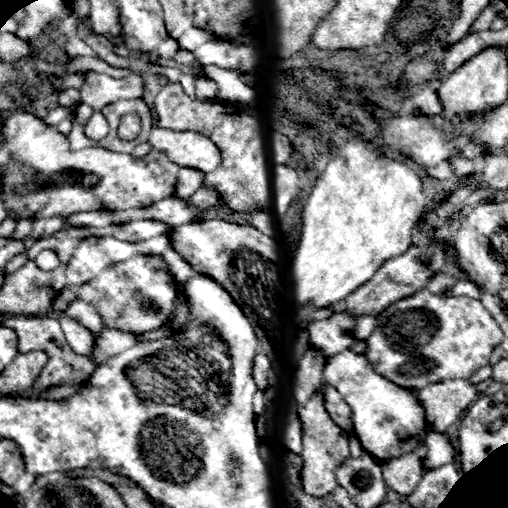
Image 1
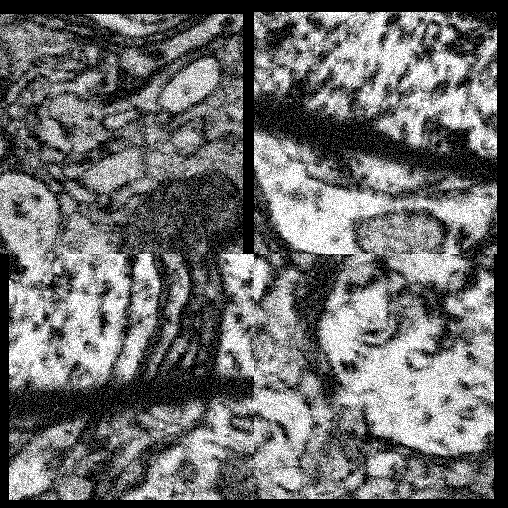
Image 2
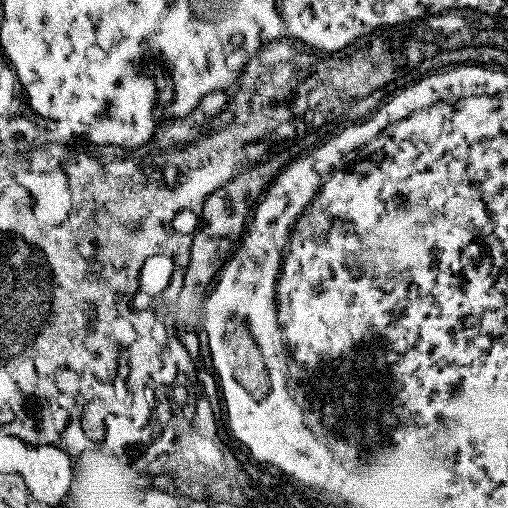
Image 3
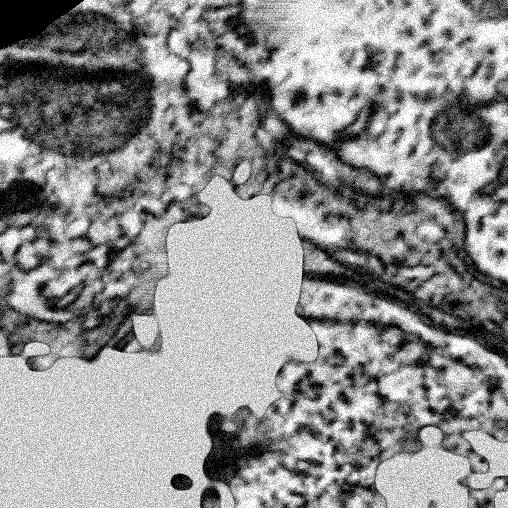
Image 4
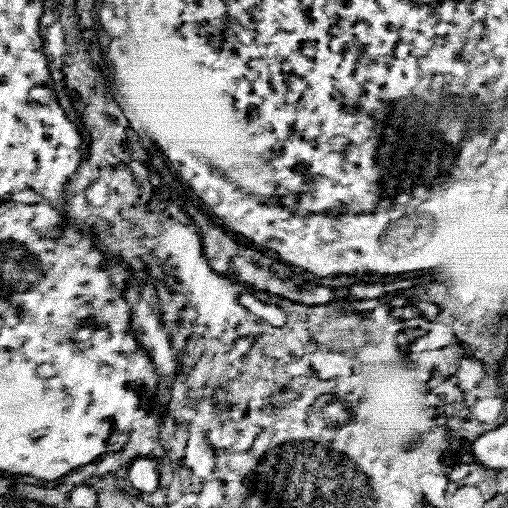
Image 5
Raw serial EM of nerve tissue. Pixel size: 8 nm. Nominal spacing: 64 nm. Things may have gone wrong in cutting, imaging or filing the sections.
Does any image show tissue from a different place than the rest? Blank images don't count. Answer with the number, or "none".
1

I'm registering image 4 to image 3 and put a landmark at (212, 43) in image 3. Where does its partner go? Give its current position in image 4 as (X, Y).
(417, 153)

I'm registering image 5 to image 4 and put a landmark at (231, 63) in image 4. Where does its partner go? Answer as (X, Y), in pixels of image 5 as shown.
(168, 447)

